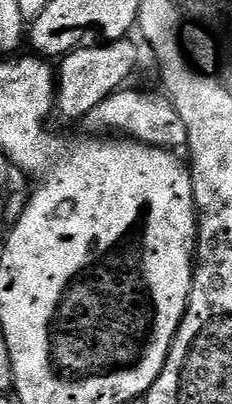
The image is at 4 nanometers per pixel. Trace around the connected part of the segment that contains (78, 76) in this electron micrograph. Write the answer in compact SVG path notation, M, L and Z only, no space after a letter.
M125 38L80 47L59 61L60 70L56 72L56 108L59 114L81 121L104 98L119 91L129 81L127 79L140 58L140 50L131 40Z

